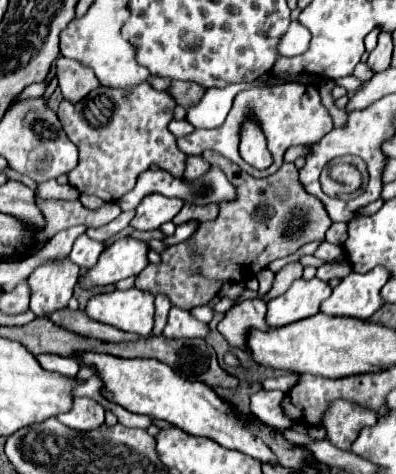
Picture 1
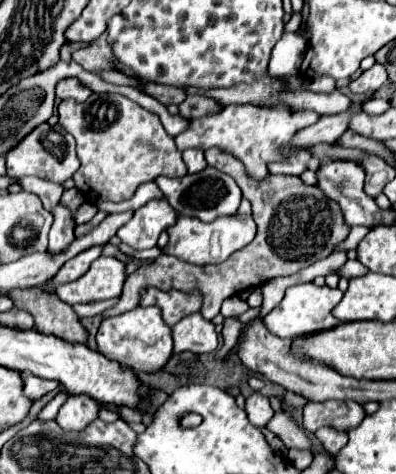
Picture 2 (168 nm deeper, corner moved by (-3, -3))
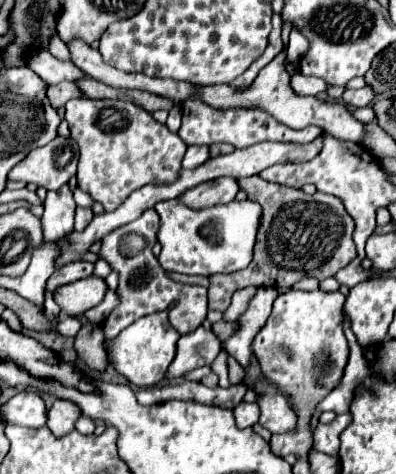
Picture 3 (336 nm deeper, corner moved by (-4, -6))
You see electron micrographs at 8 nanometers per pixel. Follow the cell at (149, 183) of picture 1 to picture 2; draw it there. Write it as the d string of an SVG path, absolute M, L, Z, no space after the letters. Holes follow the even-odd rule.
M207 167L195 175L185 175L183 179L167 179L161 175L159 179L155 179L155 183L173 209L177 209L181 215L191 215L201 221L217 219L217 215L235 215L241 203L239 185L227 173L213 167Z

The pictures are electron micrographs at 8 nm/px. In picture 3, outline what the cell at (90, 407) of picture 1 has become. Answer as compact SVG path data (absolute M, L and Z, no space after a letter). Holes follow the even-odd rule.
M56 400L52 408L48 410L48 422L46 426L56 434L64 436L70 430L74 430L74 422L80 418L80 408L76 404L66 402L66 400Z

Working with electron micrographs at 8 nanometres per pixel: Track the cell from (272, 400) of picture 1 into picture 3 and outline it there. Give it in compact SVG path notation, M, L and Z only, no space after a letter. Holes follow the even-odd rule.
M240 402L234 410L234 420L236 420L236 426L238 428L248 428L248 426L254 426L258 422L258 416L260 416L260 410L258 406L252 402L252 404L246 404L246 402Z

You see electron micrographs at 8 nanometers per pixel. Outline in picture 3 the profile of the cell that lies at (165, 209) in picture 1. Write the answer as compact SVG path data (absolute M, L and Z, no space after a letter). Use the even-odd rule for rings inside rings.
M148 208L142 212L140 218L132 220L130 224L122 226L122 228L112 230L110 234L106 234L100 240L102 248L98 252L98 258L106 260L110 264L110 268L114 272L118 272L116 294L120 298L118 306L102 322L104 344L110 342L110 338L116 338L134 320L138 320L146 314L154 314L154 312L168 312L168 320L170 320L172 328L180 334L188 334L190 330L196 330L206 320L206 312L208 312L206 288L170 280L166 276L164 268L158 264L156 256L152 254L152 246L156 244L156 228L158 226L160 226L160 218L156 214L156 210Z

